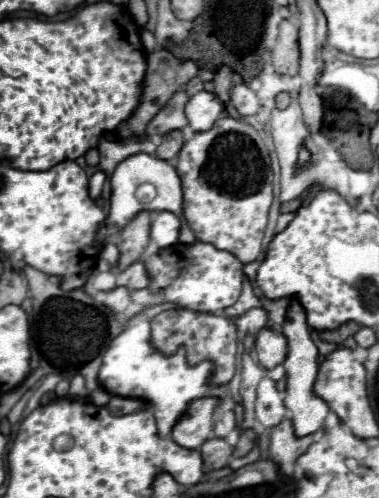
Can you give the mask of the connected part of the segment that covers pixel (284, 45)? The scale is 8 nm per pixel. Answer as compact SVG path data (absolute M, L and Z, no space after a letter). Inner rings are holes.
M283 20L279 36L273 48L273 66L279 74L295 76L299 72L299 44L297 44L297 26L291 20Z

